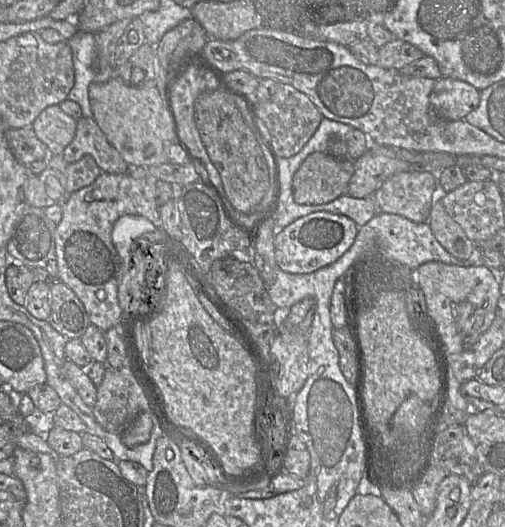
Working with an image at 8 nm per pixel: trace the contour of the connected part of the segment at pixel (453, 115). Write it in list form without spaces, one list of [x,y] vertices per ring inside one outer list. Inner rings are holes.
[[[441,77],[430,93],[430,104],[435,113],[446,120],[464,119],[477,108],[480,90],[468,82]]]

